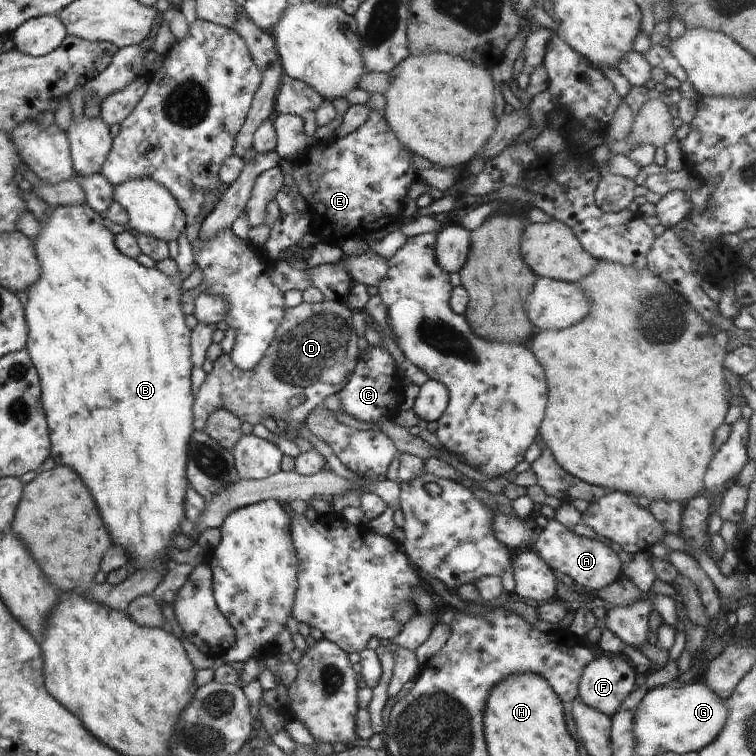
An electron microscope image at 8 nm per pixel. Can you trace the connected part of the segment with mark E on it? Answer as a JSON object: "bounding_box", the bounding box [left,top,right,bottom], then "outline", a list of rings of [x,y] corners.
{"bounding_box":[273,110,416,241],"outline":[[[374,110],[366,123],[357,130],[341,139],[331,138],[326,142],[310,145],[305,140],[303,120],[298,115],[281,113],[273,122],[277,136],[276,152],[282,159],[292,157],[292,163],[302,164],[309,168],[308,175],[314,191],[314,202],[309,207],[312,232],[322,238],[322,241],[342,240],[350,235],[364,235],[380,232],[387,225],[402,219],[405,210],[405,198],[412,182],[416,180],[416,170],[413,169],[410,155],[412,152],[405,147],[390,128],[384,115]]]}

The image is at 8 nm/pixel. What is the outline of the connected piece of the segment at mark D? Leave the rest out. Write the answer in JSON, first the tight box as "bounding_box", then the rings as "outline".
{"bounding_box":[193,300,360,453],"outline":[[[323,300],[319,303],[308,304],[302,301],[296,307],[286,307],[283,319],[277,326],[274,338],[266,349],[261,361],[254,370],[240,370],[231,361],[229,353],[222,353],[214,362],[213,368],[207,373],[204,382],[195,394],[193,402],[193,427],[196,431],[202,431],[206,427],[210,415],[218,409],[226,409],[241,422],[250,422],[255,425],[262,418],[272,418],[276,422],[284,420],[289,429],[298,431],[293,441],[298,445],[302,453],[316,450],[314,446],[302,437],[299,429],[305,424],[306,415],[331,394],[339,393],[350,380],[355,369],[355,363],[359,359],[360,352],[357,346],[358,335],[352,325],[354,311],[338,301]]]}

